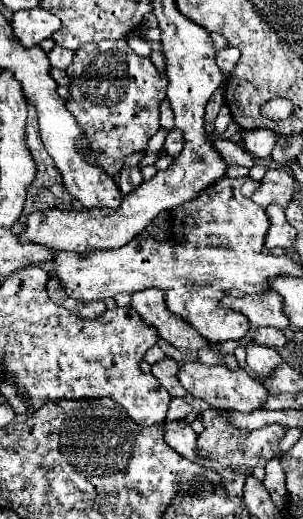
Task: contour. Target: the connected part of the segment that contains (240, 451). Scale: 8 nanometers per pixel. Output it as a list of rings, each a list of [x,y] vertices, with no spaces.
[[[208,408],[202,412],[202,420],[204,420],[204,432],[198,436],[198,444],[196,444],[196,452],[204,458],[216,460],[222,466],[230,466],[230,468],[256,468],[256,466],[266,466],[276,454],[278,454],[278,442],[282,440],[282,436],[286,434],[286,428],[282,428],[280,424],[268,424],[266,428],[258,428],[258,430],[240,430],[234,428],[228,420],[226,410],[216,410],[216,408]]]

